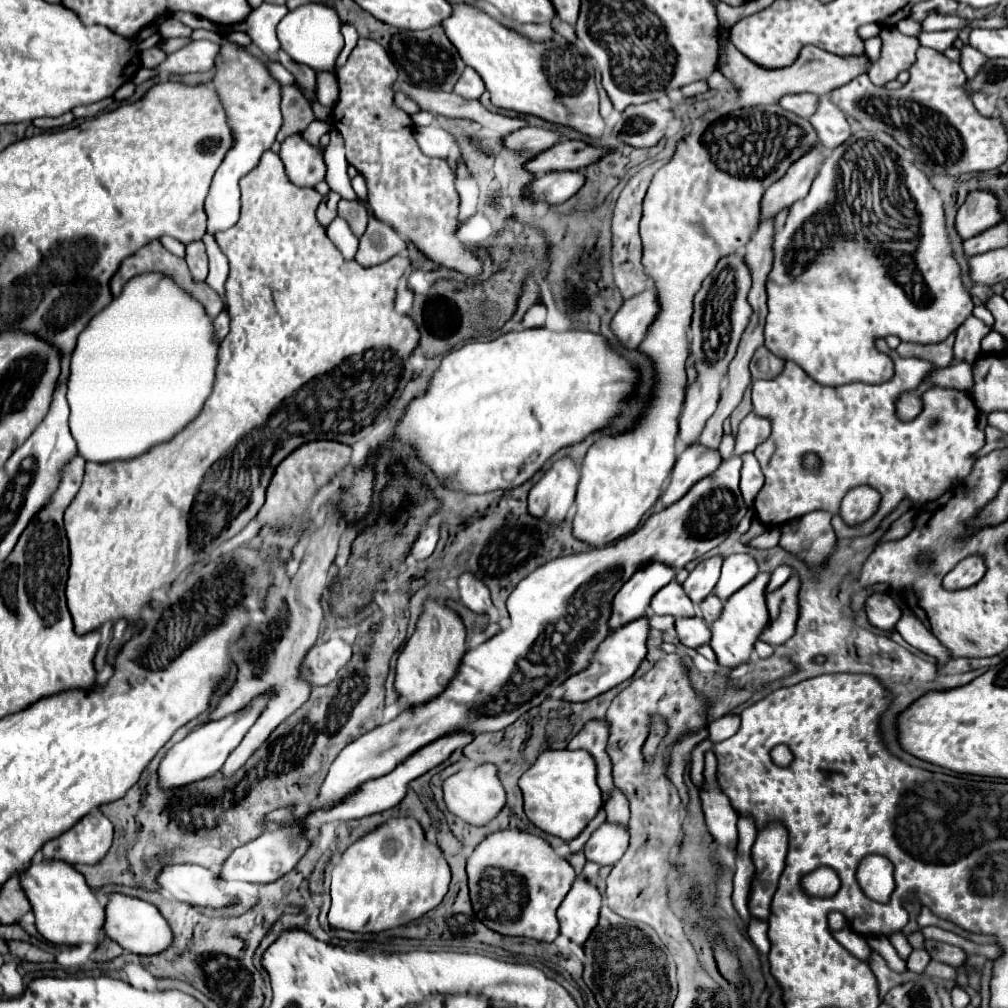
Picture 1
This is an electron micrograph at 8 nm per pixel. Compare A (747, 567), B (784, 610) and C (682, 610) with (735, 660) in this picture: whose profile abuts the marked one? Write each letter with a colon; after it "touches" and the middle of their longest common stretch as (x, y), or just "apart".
A: touches (742, 587)
B: touches (768, 617)
C: apart

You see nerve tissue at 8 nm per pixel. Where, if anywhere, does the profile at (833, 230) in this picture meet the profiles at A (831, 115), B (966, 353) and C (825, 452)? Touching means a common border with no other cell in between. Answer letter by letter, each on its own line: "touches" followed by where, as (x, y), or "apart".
A: touches (844, 141)
B: touches (962, 323)
C: touches (852, 381)

